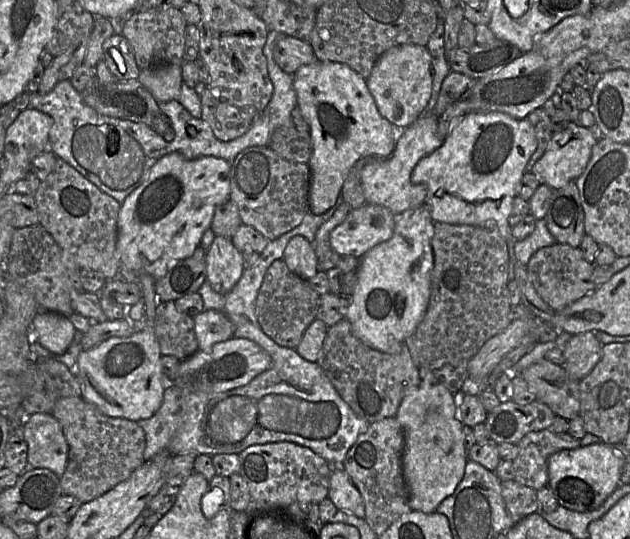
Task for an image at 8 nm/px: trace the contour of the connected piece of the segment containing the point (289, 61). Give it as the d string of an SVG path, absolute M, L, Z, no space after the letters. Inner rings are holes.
M280 35L276 41L273 57L280 69L290 75L294 75L301 66L317 61L309 42L287 35Z

